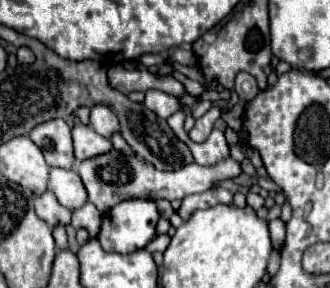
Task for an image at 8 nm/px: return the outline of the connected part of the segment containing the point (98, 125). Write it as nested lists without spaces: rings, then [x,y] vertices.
[[[95,105],[91,109],[89,121],[91,121],[91,127],[103,137],[111,137],[113,133],[119,131],[119,121],[117,121],[115,113],[105,105]]]

